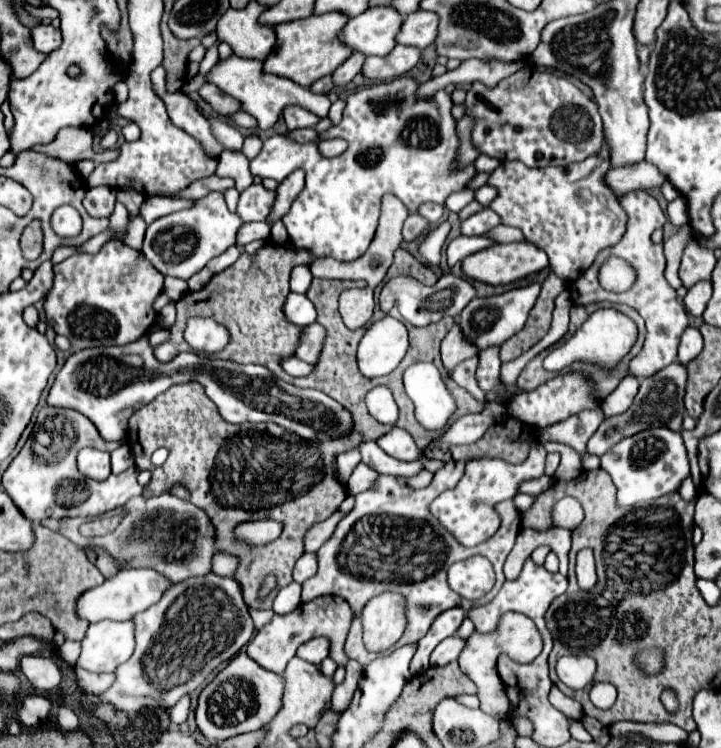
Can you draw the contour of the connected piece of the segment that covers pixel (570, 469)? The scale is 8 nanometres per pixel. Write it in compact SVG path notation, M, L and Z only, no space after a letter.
M545 443L543 445L548 452L558 452L561 456L560 464L555 472L555 479L575 479L578 477L583 469L578 469L578 455L574 449L569 446L558 443Z

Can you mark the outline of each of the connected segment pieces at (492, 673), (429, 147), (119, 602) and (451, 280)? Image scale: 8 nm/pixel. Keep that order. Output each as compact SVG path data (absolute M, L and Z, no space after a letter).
M505 613L501 615L501 621L497 623L497 629L493 633L477 633L473 631L471 637L467 639L457 663L459 669L477 685L477 697L481 701L481 711L489 713L497 721L507 719L507 709L509 701L505 695L505 687L497 671L497 659L501 653L509 655L517 663L531 663L543 649L541 635L533 621L525 617L523 613Z
M401 77L349 95L341 123L327 131L327 137L341 137L347 141L347 149L337 157L323 157L313 143L301 145L283 135L275 135L265 141L261 155L249 163L251 175L275 179L281 183L295 169L305 171L305 189L297 195L289 213L283 217L289 241L295 247L309 251L313 259L333 257L337 261L353 261L361 257L361 253L365 253L373 241L381 197L385 193L397 195L409 211L417 211L417 207L425 201L443 205L451 193L465 189L467 181L475 175L475 167L467 165L457 173L451 171L455 151L459 147L459 139L455 135L455 119L451 117L451 97L445 91L439 91L437 99L419 99L415 97L417 85L419 83L415 79Z
M153 569L119 571L115 577L107 579L103 585L87 589L77 599L75 613L77 613L77 617L81 617L81 619L85 619L89 623L97 623L97 621L103 621L103 619L127 621L127 619L131 619L131 615L141 613L141 611L149 609L153 603L157 603L169 585L171 583L163 575L155 573Z
M443 275L431 287L419 283L413 277L395 277L389 283L385 283L385 287L381 291L381 297L379 297L379 305L381 305L383 311L391 311L395 307L405 321L409 321L417 327L425 327L429 323L437 323L445 315L455 317L473 299L473 295L475 295L473 285L465 277Z

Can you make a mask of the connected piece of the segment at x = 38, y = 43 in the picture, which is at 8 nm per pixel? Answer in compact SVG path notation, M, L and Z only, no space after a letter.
M35 25L31 29L33 47L41 53L51 53L61 45L61 33L53 25Z

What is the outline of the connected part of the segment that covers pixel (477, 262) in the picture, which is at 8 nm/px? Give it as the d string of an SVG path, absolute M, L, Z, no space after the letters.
M521 241L521 243L507 243L507 245L493 245L489 249L483 249L481 253L473 253L469 257L465 257L461 261L461 271L467 279L473 281L481 281L487 285L509 285L513 281L525 279L533 273L539 273L547 267L547 257L545 253L535 247L529 241Z

